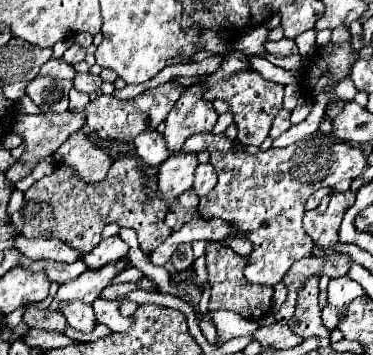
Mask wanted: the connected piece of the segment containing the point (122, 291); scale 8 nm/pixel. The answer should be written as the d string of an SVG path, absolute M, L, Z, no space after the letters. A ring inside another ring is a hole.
M118 283L118 285L108 287L108 289L104 291L104 295L100 295L100 297L104 297L104 299L122 299L122 297L126 297L130 291L136 291L136 289L140 289L140 287L136 287L136 283Z

